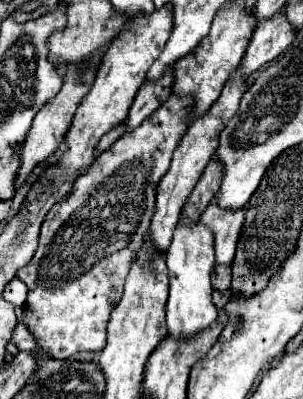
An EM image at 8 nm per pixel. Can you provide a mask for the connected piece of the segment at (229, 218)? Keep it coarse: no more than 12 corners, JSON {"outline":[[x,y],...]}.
{"outline":[[208,204],[200,222],[212,230],[216,264],[230,266],[242,226],[238,210]]}

